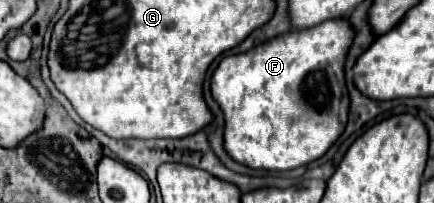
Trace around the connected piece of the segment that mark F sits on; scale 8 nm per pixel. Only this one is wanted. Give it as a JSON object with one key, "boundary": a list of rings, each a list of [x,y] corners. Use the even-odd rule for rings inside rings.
{"boundary":[[[346,18],[334,20],[334,22],[322,22],[322,26],[314,26],[314,30],[304,30],[302,34],[280,34],[274,40],[268,40],[244,54],[234,54],[234,56],[226,56],[214,76],[212,76],[212,96],[214,100],[220,104],[222,112],[224,112],[224,120],[226,120],[226,128],[224,128],[224,148],[228,150],[228,154],[236,160],[242,162],[250,168],[264,168],[264,170],[292,170],[304,164],[310,164],[312,160],[320,158],[336,140],[338,136],[344,132],[346,122],[348,122],[348,108],[350,108],[350,96],[346,90],[346,78],[344,78],[344,64],[346,64],[346,54],[352,46],[354,40],[354,28]]]}

